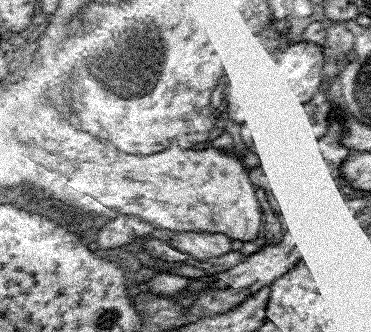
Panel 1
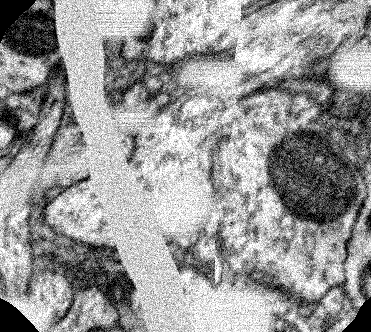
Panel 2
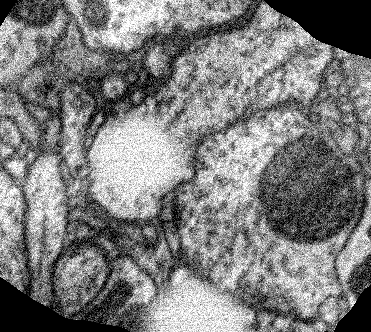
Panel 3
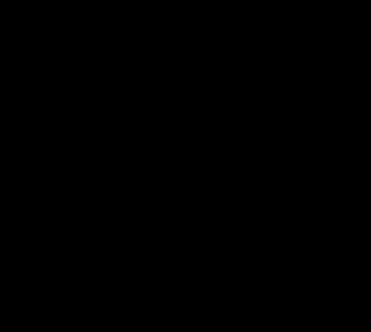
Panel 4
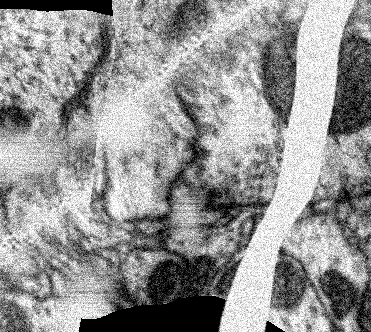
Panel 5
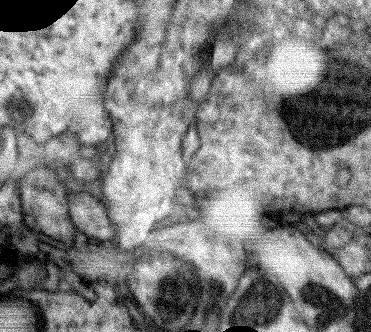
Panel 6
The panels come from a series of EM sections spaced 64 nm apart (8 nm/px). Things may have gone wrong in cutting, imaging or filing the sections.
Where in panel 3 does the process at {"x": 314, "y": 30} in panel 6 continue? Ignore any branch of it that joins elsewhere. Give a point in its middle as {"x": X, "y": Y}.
{"x": 327, "y": 109}

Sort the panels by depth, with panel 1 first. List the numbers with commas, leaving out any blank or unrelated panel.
1, 2, 3, 5, 6

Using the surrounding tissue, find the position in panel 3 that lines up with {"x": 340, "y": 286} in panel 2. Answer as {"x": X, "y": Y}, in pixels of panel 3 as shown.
{"x": 333, "y": 290}

